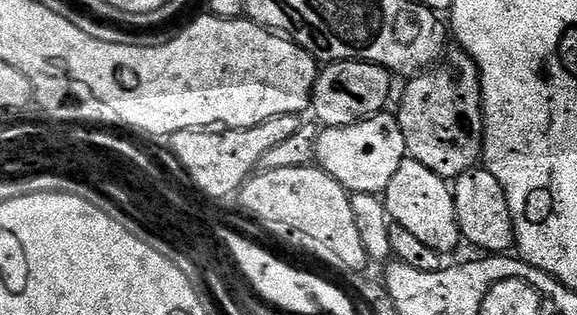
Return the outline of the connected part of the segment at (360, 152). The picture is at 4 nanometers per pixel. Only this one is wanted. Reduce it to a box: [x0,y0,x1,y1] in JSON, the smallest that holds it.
[315,112,408,195]

